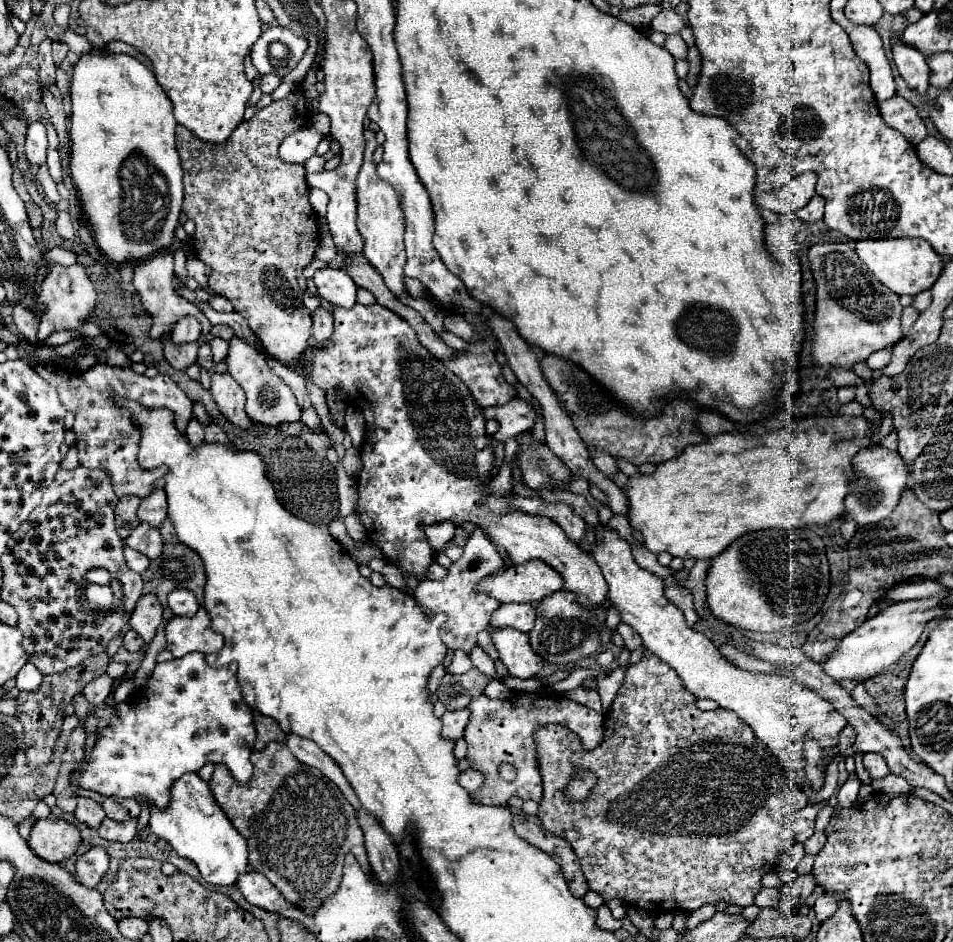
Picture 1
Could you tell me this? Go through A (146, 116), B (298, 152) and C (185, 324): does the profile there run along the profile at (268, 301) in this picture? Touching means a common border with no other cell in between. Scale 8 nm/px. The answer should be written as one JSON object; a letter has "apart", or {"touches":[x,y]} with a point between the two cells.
{"A":{"touches":[181,166]},"B":{"touches":[282,141]},"C":"apart"}

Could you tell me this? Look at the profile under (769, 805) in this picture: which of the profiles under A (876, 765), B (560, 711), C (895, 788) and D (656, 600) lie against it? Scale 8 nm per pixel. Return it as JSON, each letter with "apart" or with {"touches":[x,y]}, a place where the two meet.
{"A":"apart","B":{"touches":[537,758]},"C":"apart","D":{"touches":[757,738]}}

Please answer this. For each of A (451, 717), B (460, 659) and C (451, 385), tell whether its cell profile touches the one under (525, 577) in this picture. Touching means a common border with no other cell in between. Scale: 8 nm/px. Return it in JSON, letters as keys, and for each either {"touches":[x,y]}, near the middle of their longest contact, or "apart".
{"A":"apart","B":"apart","C":{"touches":[546,564]}}

